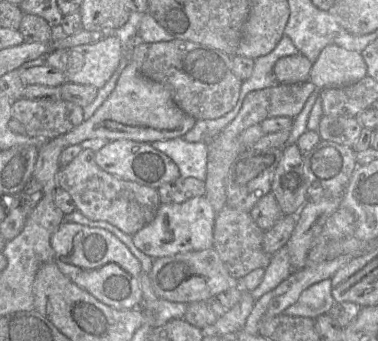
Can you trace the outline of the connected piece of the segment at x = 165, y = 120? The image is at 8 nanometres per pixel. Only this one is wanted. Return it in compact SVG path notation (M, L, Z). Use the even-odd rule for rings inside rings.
M130 62L122 71L114 90L94 115L65 133L63 137L66 145L80 144L93 138L152 143L183 137L195 123L194 117L178 107L167 87L144 76L136 65Z

